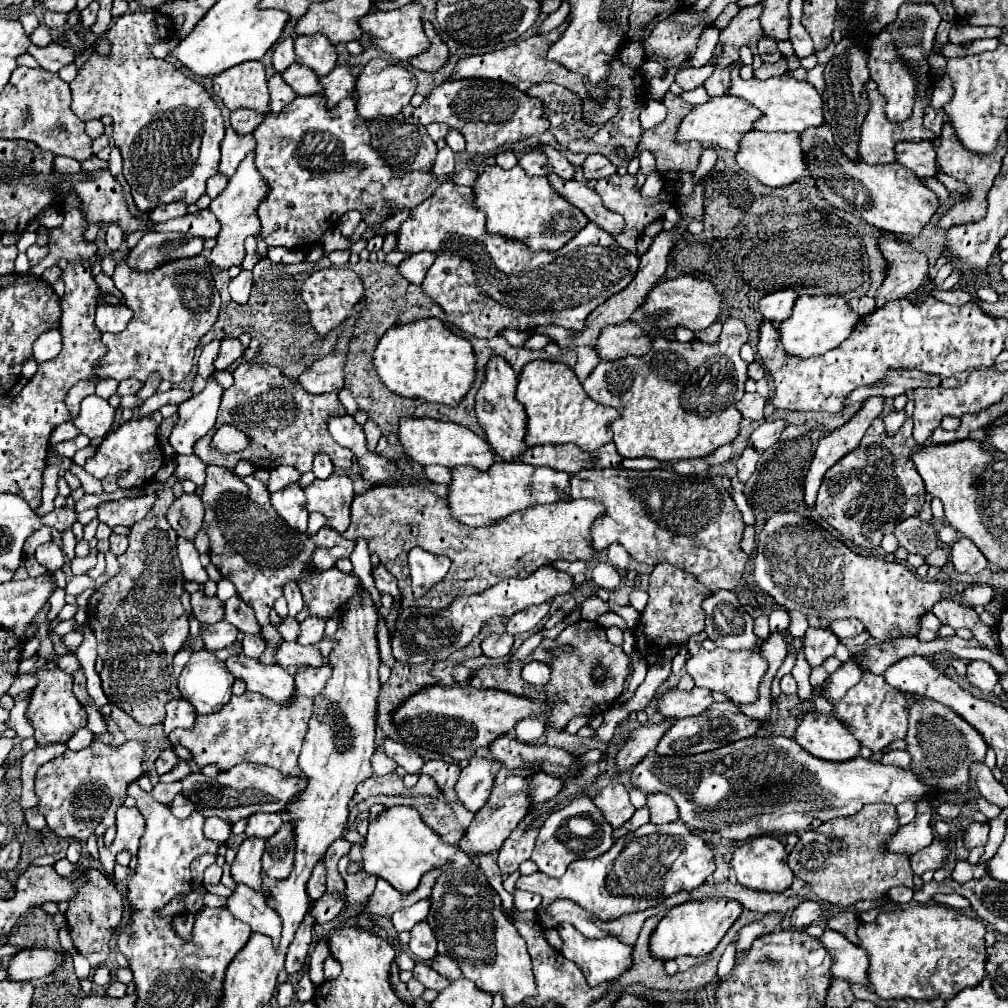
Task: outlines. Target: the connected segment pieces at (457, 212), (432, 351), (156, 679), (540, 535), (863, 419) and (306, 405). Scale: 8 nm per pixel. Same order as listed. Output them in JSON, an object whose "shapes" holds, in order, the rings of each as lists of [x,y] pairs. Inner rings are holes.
{"shapes":[[[[443,183],[433,197],[425,199],[419,207],[413,209],[409,219],[397,231],[397,243],[397,249],[405,253],[437,253],[437,259],[423,281],[423,291],[431,299],[437,299],[447,319],[455,327],[481,339],[495,337],[499,329],[527,331],[541,325],[559,325],[571,331],[581,331],[589,313],[605,303],[605,299],[611,295],[621,293],[633,281],[633,275],[639,267],[639,257],[625,251],[619,243],[615,243],[611,233],[599,229],[595,223],[587,223],[561,249],[541,253],[531,251],[517,239],[505,235],[489,235],[485,229],[485,213],[473,207],[473,191],[453,183]]],[[[421,319],[389,329],[377,343],[373,355],[381,381],[397,395],[457,405],[475,381],[475,355],[471,343],[451,333],[439,319]]],[[[165,461],[155,479],[163,483],[157,501],[145,519],[129,531],[129,549],[119,557],[121,571],[99,587],[87,607],[89,625],[99,641],[103,657],[103,691],[107,699],[131,715],[139,725],[157,725],[165,719],[165,705],[179,695],[173,673],[173,657],[189,635],[187,611],[179,597],[183,593],[183,573],[177,557],[177,533],[167,523],[167,511],[175,499],[167,479],[175,471],[175,461]]],[[[381,485],[381,487],[371,487],[363,495],[357,495],[353,499],[351,525],[345,531],[345,539],[355,541],[357,537],[365,537],[369,541],[369,551],[377,553],[381,563],[397,577],[403,607],[413,607],[413,603],[415,603],[415,597],[413,597],[413,591],[411,591],[407,553],[413,547],[425,547],[427,551],[447,555],[451,559],[451,569],[449,569],[447,577],[437,587],[429,589],[429,593],[423,599],[419,599],[419,603],[423,607],[429,607],[435,601],[435,609],[445,609],[445,607],[449,607],[449,603],[457,595],[481,593],[483,589],[489,589],[489,587],[497,585],[501,579],[529,577],[539,567],[549,565],[557,559],[565,559],[565,561],[577,561],[577,559],[587,561],[587,559],[591,559],[595,555],[595,547],[591,543],[591,527],[593,527],[595,519],[601,517],[601,515],[605,515],[605,505],[603,503],[595,503],[591,499],[575,499],[575,501],[561,501],[561,503],[553,503],[553,505],[533,505],[527,511],[519,511],[519,513],[509,515],[507,519],[501,519],[493,527],[465,527],[463,523],[457,523],[449,515],[449,507],[445,507],[445,499],[441,499],[441,497],[421,489],[417,485],[413,485],[413,487]]],[[[871,397],[865,401],[861,411],[843,427],[835,429],[831,435],[819,439],[819,447],[815,451],[815,457],[811,461],[811,467],[805,477],[805,487],[803,487],[803,501],[809,509],[815,507],[815,497],[819,491],[819,485],[827,473],[841,457],[845,457],[849,451],[855,451],[861,443],[861,437],[873,423],[873,419],[879,417],[883,409],[883,397]]],[[[253,361],[241,363],[233,371],[233,377],[235,377],[233,387],[225,389],[223,393],[215,427],[195,445],[195,455],[205,465],[219,465],[233,469],[239,459],[249,459],[255,467],[269,471],[279,465],[291,465],[301,473],[307,473],[311,471],[313,457],[317,453],[327,453],[337,469],[351,467],[353,453],[341,447],[339,443],[333,441],[329,443],[331,435],[327,430],[328,418],[343,412],[347,413],[338,399],[338,392],[310,394],[297,381],[293,381],[291,377],[283,375],[277,367],[267,363],[253,363]],[[221,425],[233,425],[239,431],[243,431],[249,437],[249,447],[231,455],[215,453],[211,437]]]]}

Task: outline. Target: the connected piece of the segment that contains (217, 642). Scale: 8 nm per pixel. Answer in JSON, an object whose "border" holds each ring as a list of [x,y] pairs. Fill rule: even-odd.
{"border":[[[219,621],[215,625],[209,625],[205,631],[201,631],[201,637],[205,641],[207,651],[213,653],[213,651],[225,649],[225,643],[235,643],[237,629],[227,621]]]}

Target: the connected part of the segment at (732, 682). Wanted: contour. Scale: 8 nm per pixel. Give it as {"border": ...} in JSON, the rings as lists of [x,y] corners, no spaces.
{"border":[[[701,649],[693,655],[687,665],[687,673],[695,679],[697,687],[705,687],[709,691],[721,691],[735,703],[753,703],[757,699],[757,687],[761,685],[761,675],[765,675],[765,659],[761,659],[761,651],[729,651],[729,649],[715,649],[705,651]]]}

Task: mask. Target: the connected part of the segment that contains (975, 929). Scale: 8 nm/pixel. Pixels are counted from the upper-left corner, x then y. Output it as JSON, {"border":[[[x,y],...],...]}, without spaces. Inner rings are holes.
{"border":[[[937,903],[929,905],[909,905],[907,909],[897,909],[889,913],[879,913],[875,923],[861,923],[857,927],[857,937],[861,947],[869,955],[869,983],[881,999],[951,999],[965,987],[977,987],[985,977],[985,925],[977,919],[971,919],[951,907]]]}

